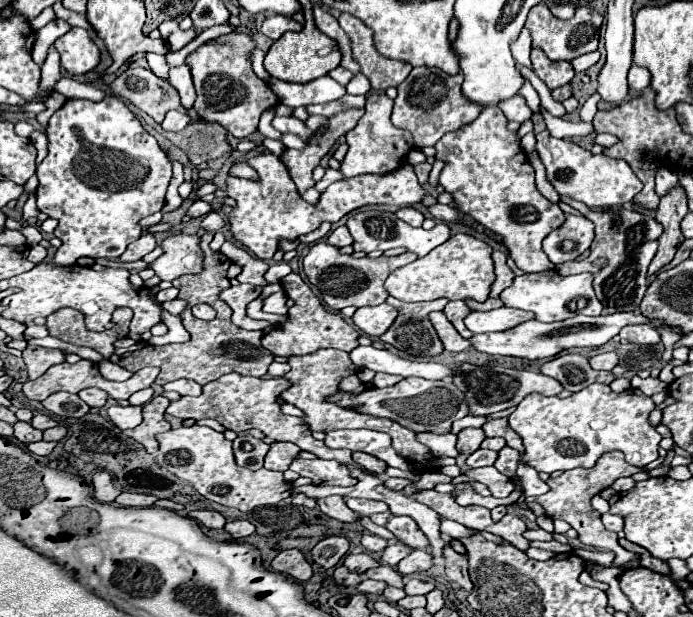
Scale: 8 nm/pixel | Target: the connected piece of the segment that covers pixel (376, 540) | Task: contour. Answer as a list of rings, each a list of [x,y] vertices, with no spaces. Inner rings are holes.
[[[365,534],[363,540],[361,540],[361,544],[363,544],[363,548],[369,550],[369,552],[383,552],[383,550],[389,546],[389,542],[387,542],[385,538],[375,536],[375,534]]]

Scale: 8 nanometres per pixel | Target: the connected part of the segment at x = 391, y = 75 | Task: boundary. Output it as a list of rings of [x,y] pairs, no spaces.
[[[343,12],[339,16],[341,28],[353,40],[353,56],[361,64],[361,72],[369,76],[375,90],[387,90],[389,86],[399,86],[411,72],[411,64],[403,60],[391,60],[377,52],[373,42],[373,30],[365,26],[353,14]]]

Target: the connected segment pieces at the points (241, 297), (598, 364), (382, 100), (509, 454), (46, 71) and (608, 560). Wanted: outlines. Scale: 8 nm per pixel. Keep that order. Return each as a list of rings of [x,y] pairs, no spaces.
[[[239,284],[221,292],[221,300],[225,300],[233,308],[233,322],[237,326],[245,330],[265,330],[269,326],[265,320],[253,320],[245,312],[247,304],[255,300],[259,294],[261,294],[261,288],[253,284]]]
[[[601,352],[591,358],[591,366],[595,370],[613,370],[619,364],[617,352]]]
[[[385,92],[371,94],[367,98],[365,114],[359,120],[359,124],[347,134],[347,146],[349,152],[345,160],[341,162],[341,172],[351,178],[351,176],[361,176],[361,174],[387,174],[397,170],[399,166],[405,164],[405,156],[415,150],[413,136],[409,132],[403,132],[393,126],[391,122],[391,110],[393,110],[393,100]]]
[[[505,446],[503,450],[499,450],[499,458],[495,462],[495,468],[505,476],[515,478],[517,476],[515,472],[517,472],[517,466],[519,466],[519,456],[521,456],[519,450]]]
[[[51,46],[51,48],[49,48],[49,56],[47,56],[45,64],[43,64],[41,90],[43,90],[43,92],[51,92],[61,78],[63,78],[63,72],[61,72],[61,64],[59,64],[59,52]]]
[[[577,549],[577,550],[574,550],[573,552],[574,554],[577,554],[577,556],[583,558],[584,560],[594,561],[605,567],[616,566],[614,564],[615,554],[611,551],[593,552],[593,551],[588,551],[585,549]]]

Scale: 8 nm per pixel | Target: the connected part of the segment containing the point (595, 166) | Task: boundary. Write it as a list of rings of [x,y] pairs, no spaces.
[[[543,130],[537,134],[537,152],[547,168],[547,178],[555,186],[559,194],[567,194],[573,200],[585,202],[589,208],[605,208],[609,206],[613,212],[621,210],[621,204],[631,202],[633,196],[641,190],[641,180],[635,176],[631,166],[625,160],[615,160],[609,156],[593,156],[589,150],[583,150],[581,146],[553,138],[549,130]]]

